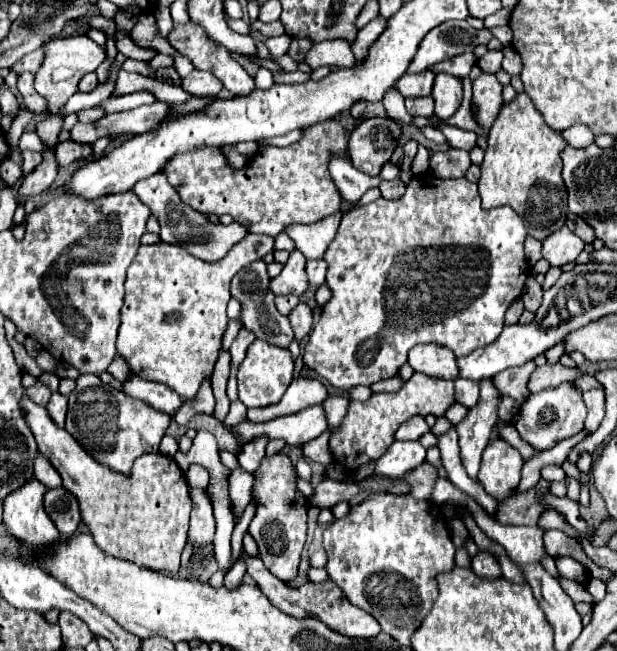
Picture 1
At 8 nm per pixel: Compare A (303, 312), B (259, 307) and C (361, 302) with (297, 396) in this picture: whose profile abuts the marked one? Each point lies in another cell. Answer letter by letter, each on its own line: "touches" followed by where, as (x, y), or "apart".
A: apart
B: apart
C: touches (321, 379)

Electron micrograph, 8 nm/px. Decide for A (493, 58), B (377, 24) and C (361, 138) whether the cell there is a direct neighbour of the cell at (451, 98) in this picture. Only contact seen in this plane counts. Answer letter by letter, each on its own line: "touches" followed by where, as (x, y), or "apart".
A: apart
B: apart
C: apart

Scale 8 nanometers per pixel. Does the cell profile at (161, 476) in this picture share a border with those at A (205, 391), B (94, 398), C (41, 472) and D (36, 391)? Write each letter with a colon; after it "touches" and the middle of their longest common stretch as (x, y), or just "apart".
A: apart
B: touches (105, 463)
C: touches (52, 465)
D: touches (34, 402)

